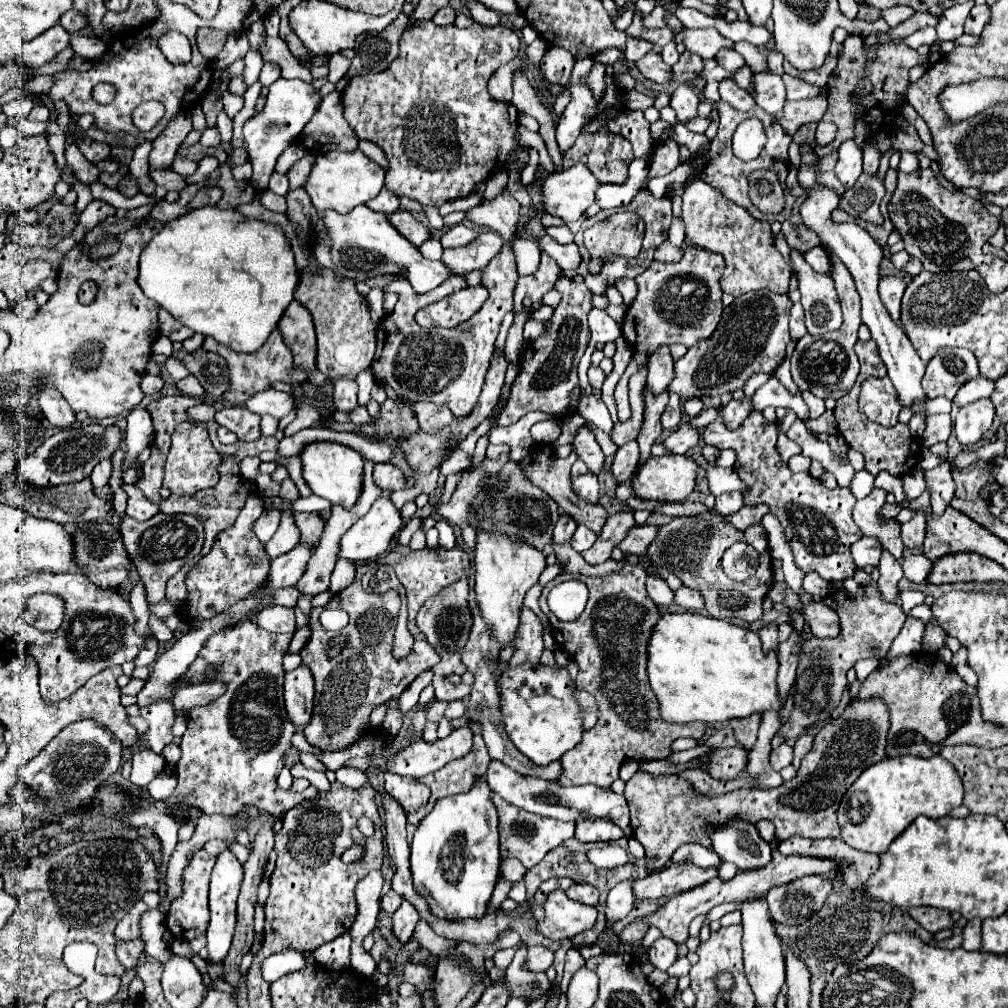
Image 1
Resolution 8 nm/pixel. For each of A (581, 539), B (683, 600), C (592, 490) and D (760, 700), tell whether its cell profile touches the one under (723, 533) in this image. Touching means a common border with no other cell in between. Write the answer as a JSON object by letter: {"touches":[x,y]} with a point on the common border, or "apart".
{"A":"apart","B":{"touches":[700,593]},"C":"apart","D":{"touches":[717,617]}}

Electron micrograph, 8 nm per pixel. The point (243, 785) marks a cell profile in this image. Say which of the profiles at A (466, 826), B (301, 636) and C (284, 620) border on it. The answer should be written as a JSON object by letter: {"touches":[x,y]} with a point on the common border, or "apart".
{"A":"apart","B":{"touches":[290,642]},"C":{"touches":[269,631]}}

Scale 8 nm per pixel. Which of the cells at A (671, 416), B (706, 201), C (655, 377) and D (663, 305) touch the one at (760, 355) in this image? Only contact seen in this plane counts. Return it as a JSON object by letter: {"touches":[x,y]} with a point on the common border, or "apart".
{"A":{"touches":[677,394]},"B":{"touches":[761,290]},"C":{"touches":[672,378]},"D":{"touches":[712,334]}}

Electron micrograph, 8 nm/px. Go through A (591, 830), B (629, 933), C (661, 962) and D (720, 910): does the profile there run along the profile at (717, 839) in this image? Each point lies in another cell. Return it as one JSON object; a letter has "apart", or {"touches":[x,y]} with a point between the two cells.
{"A":"apart","B":{"touches":[759,867]},"C":"apart","D":"apart"}

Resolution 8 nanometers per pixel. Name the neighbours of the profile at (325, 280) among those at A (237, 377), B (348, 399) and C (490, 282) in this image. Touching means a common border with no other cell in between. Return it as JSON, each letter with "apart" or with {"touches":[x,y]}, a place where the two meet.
{"A":{"touches":[322,373]},"B":{"touches":[345,375]},"C":{"touches":[375,346]}}

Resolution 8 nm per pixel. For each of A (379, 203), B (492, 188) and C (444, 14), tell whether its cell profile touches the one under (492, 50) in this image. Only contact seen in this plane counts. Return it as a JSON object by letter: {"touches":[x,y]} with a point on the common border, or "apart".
{"A":{"touches":[392,192]},"B":{"touches":[496,171]},"C":{"touches":[440,25]}}

